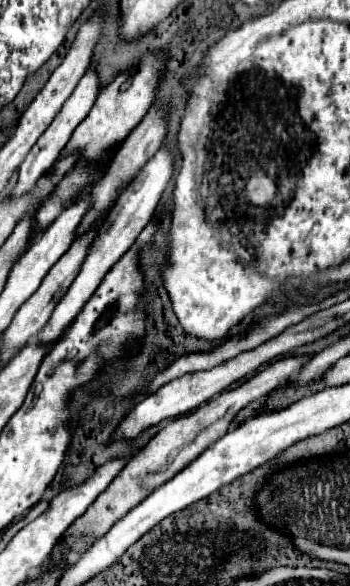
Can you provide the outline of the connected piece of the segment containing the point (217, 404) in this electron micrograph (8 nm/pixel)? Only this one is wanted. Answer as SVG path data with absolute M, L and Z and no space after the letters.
M285 357L285 359L273 361L271 365L267 365L259 373L255 373L249 381L245 381L237 389L225 391L225 393L209 399L207 403L199 405L195 411L181 415L175 421L169 421L141 451L137 451L129 459L129 463L115 475L115 479L103 491L103 495L99 495L95 499L95 503L81 517L77 517L71 523L71 527L61 537L63 549L77 553L77 555L85 553L95 543L95 539L101 539L113 527L113 523L119 521L131 507L139 505L151 491L155 491L157 487L167 483L185 465L189 465L191 459L197 459L209 445L213 445L217 439L221 439L229 431L233 419L237 417L237 413L243 407L247 407L251 401L257 401L265 393L277 389L283 381L291 379L293 375L297 375L303 363L305 363L305 357L301 357L301 359L299 357Z

